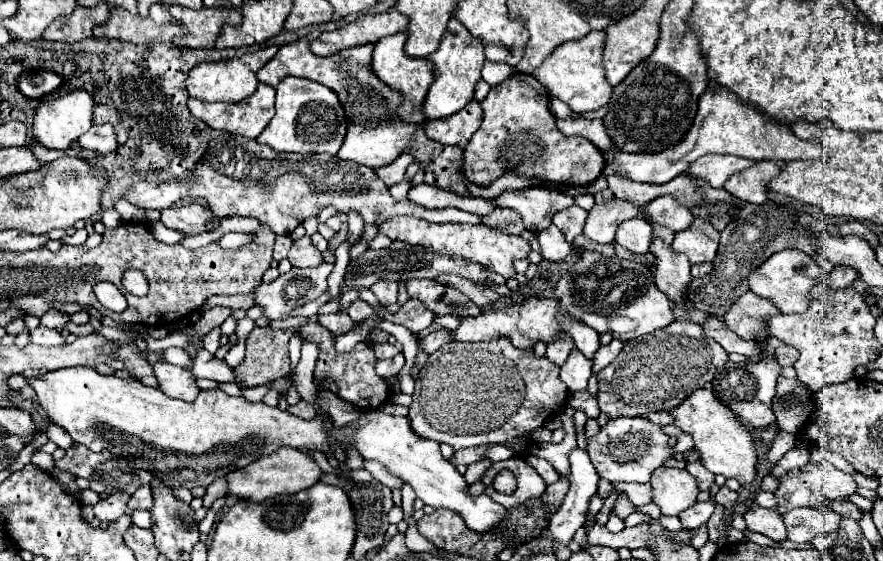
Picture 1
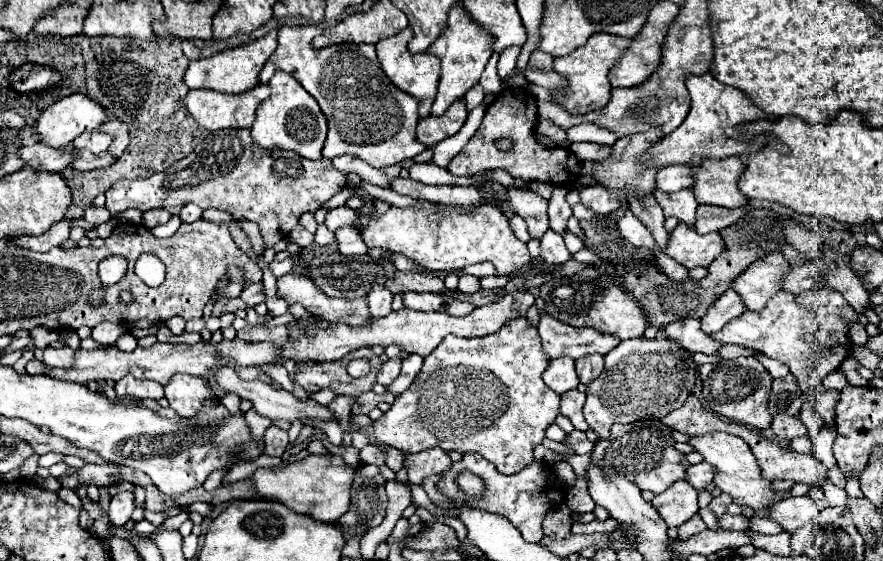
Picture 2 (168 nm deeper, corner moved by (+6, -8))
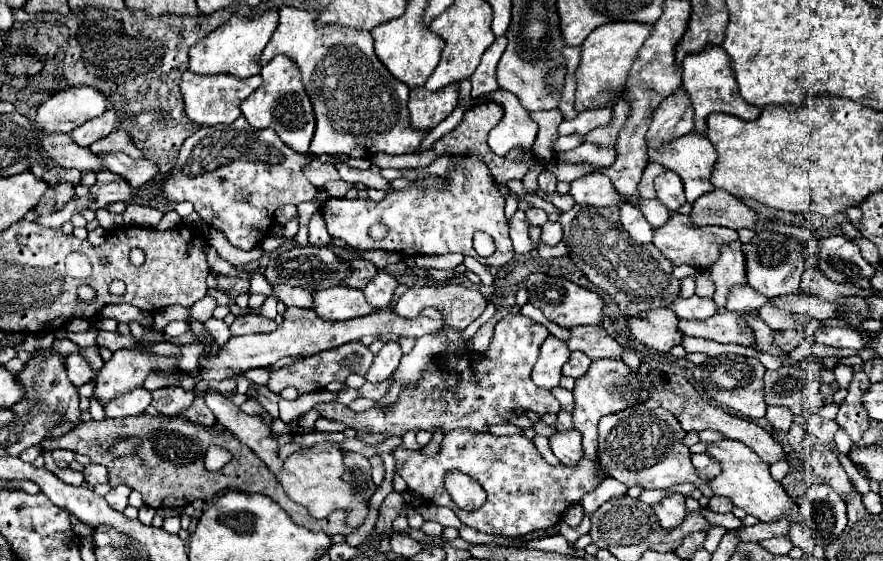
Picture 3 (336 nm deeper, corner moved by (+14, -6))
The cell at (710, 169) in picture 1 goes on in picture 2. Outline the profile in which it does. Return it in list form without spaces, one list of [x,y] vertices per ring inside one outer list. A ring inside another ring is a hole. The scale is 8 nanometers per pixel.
[[[664,166],[658,170],[656,190],[676,192],[682,188],[692,188],[692,170],[688,166]]]

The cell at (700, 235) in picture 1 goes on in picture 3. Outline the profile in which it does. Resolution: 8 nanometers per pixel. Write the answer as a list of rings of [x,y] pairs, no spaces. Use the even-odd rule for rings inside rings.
[[[674,214],[664,226],[654,230],[654,240],[652,244],[674,264],[688,264],[694,266],[696,270],[708,270],[708,266],[712,266],[712,262],[716,262],[716,258],[720,256],[720,246],[726,246],[728,242],[736,242],[738,240],[738,232],[732,228],[722,228],[722,226],[694,226],[688,216],[684,214]]]

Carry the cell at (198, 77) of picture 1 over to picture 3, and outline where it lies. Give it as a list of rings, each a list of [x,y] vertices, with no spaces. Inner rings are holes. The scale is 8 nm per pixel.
[[[270,10],[254,20],[242,20],[242,18],[234,16],[228,24],[214,30],[204,40],[200,40],[196,46],[192,46],[188,70],[192,70],[194,74],[200,74],[200,76],[232,74],[236,78],[250,78],[250,76],[260,74],[258,60],[260,60],[260,54],[262,54],[264,46],[268,44],[272,32],[276,30],[276,24],[278,24],[276,10]]]

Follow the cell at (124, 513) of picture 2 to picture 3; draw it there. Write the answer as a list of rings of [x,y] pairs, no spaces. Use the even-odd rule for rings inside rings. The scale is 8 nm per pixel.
[[[116,486],[116,488],[112,488],[104,498],[106,498],[106,502],[108,502],[114,510],[124,512],[124,508],[128,506],[128,494],[130,494],[130,488],[128,488],[128,486]]]

